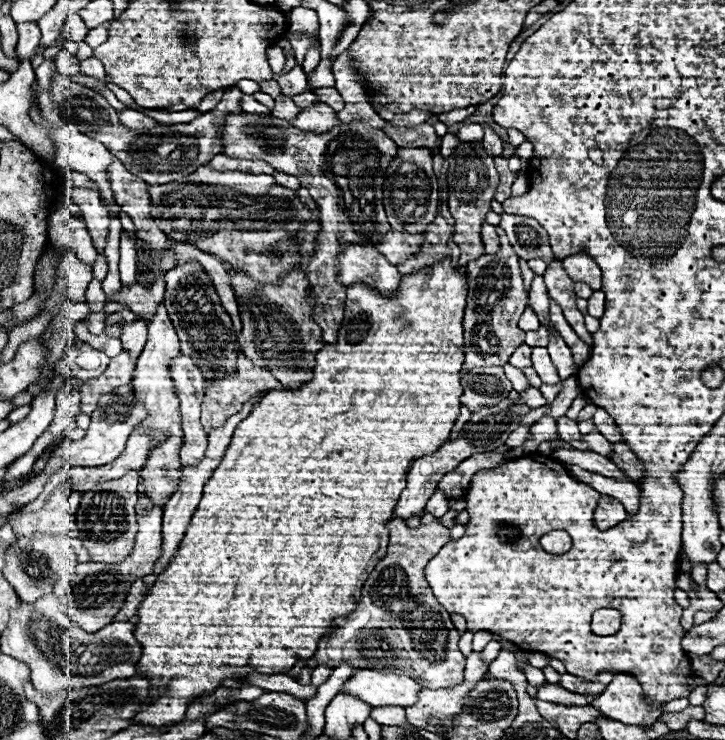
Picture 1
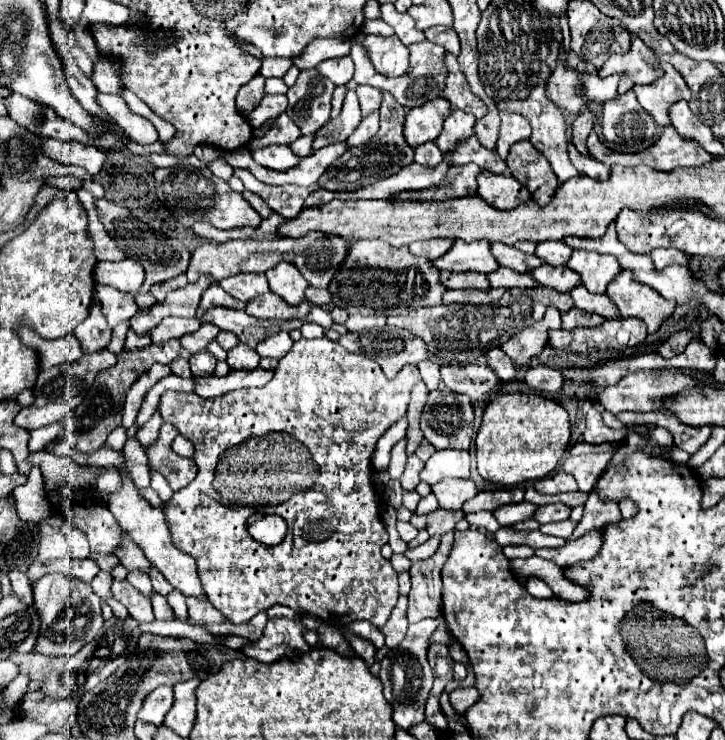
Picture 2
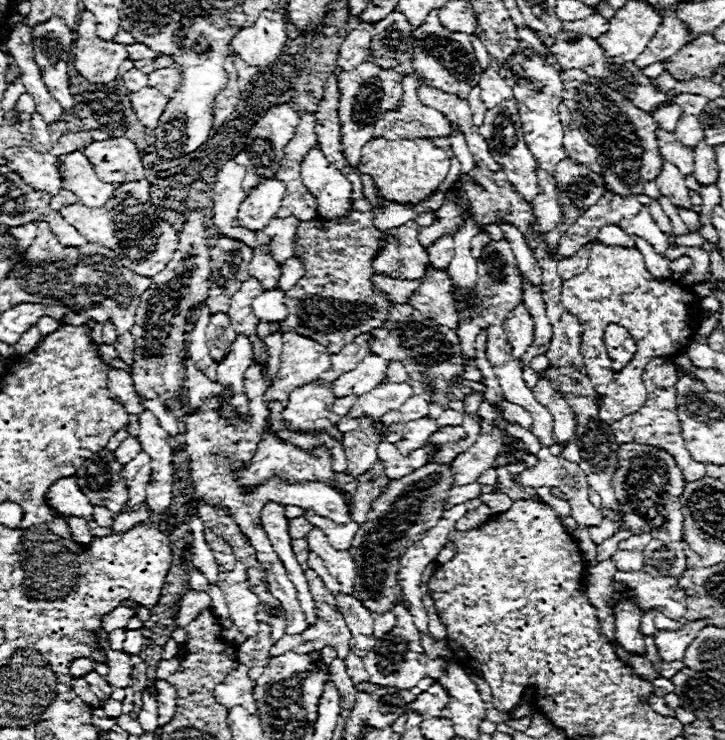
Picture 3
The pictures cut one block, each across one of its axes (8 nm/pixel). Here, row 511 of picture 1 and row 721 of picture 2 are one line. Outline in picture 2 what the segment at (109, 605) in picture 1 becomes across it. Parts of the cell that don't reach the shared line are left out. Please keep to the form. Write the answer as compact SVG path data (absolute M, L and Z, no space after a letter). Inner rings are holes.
M159 686L152 690L142 706L142 712L138 712L138 718L142 722L152 722L152 724L162 724L166 712L174 704L174 690L170 686Z

